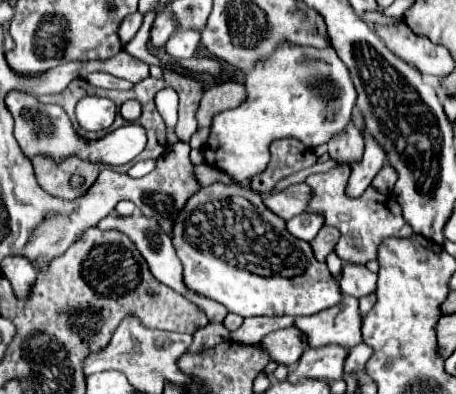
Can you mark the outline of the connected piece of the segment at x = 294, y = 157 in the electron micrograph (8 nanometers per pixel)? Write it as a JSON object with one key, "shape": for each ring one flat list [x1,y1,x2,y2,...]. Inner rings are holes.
{"shape":[[294,138,274,140,270,144,270,154,272,160,268,168,250,180,250,186,262,194,270,192,278,180,316,164,316,156,312,154,312,150]]}

